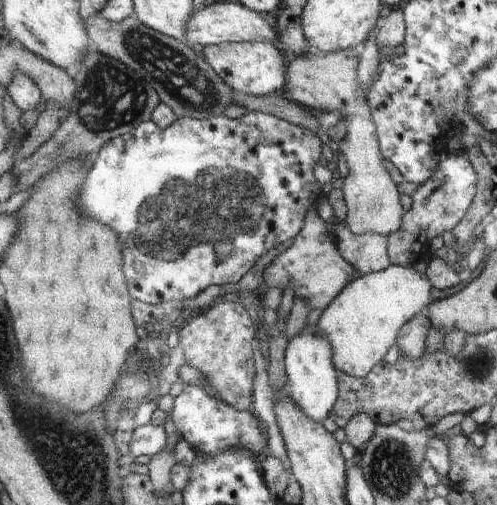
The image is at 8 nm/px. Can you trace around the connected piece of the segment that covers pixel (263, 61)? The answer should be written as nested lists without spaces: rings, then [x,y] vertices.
[[[236,42],[205,45],[203,59],[235,92],[262,97],[283,90],[285,66],[281,52],[271,42]]]

